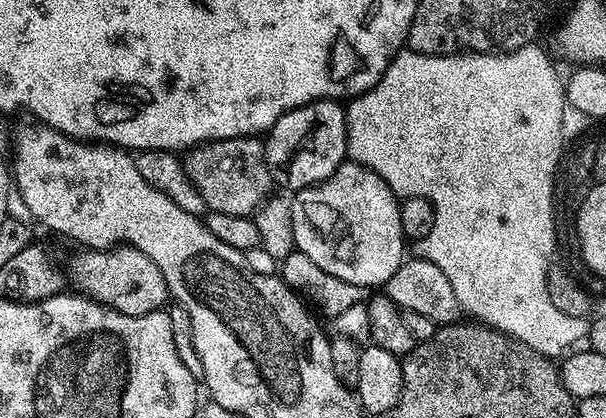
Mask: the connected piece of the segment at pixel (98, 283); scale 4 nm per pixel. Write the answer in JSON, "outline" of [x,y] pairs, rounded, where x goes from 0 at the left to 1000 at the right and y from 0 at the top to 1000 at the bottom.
{"outline":[[[198,589],[175,598],[150,598],[142,610],[137,622],[137,651],[150,677],[149,706],[165,727],[191,737],[200,751],[231,756],[264,744],[277,725],[276,677],[266,646],[259,646],[256,629],[239,617],[233,598]]]}

